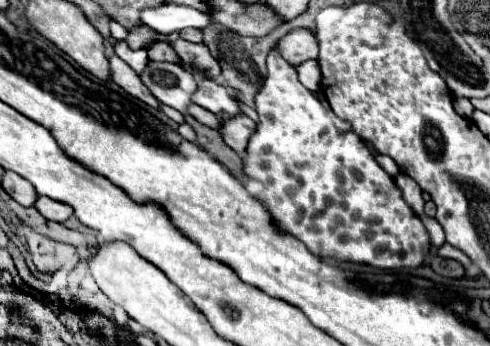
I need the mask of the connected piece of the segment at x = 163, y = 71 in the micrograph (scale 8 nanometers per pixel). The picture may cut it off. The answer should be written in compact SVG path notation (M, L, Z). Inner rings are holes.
M149 62L149 66L141 74L141 80L159 102L179 110L181 114L189 114L187 108L189 104L193 104L191 96L197 90L195 74L179 64Z

